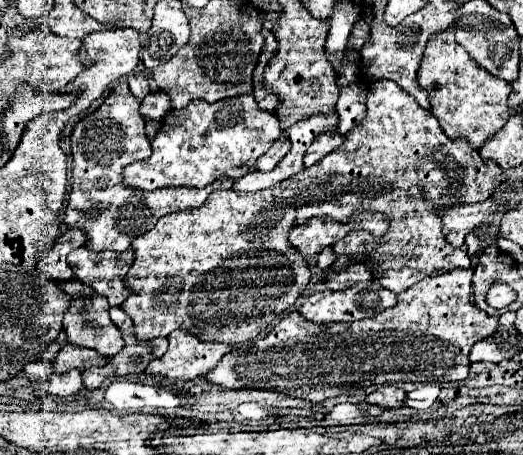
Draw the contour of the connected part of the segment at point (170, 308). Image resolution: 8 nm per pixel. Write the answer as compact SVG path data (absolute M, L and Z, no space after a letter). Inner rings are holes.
M392 81L372 83L366 107L366 119L356 125L344 137L344 143L336 153L330 153L324 161L306 167L296 177L258 192L216 189L202 207L170 213L168 217L162 217L152 231L132 241L136 259L124 277L124 285L132 293L120 307L134 321L134 337L138 341L168 337L176 329L188 331L208 343L238 345L256 341L274 319L284 315L296 303L310 281L308 263L292 249L292 245L288 245L288 233L292 225L312 217L328 215L336 221L348 221L356 209L382 211L390 221L388 237L384 237L384 241L376 241L370 233L356 231L338 241L334 251L344 257L364 255L366 259L362 259L362 263L370 267L382 287L396 294L424 277L442 275L452 267L470 267L466 245L452 247L446 241L442 233L442 215L448 207L486 201L502 183L502 169L484 163L480 153L464 139L448 139L436 117L428 109L416 105L416 101Z

